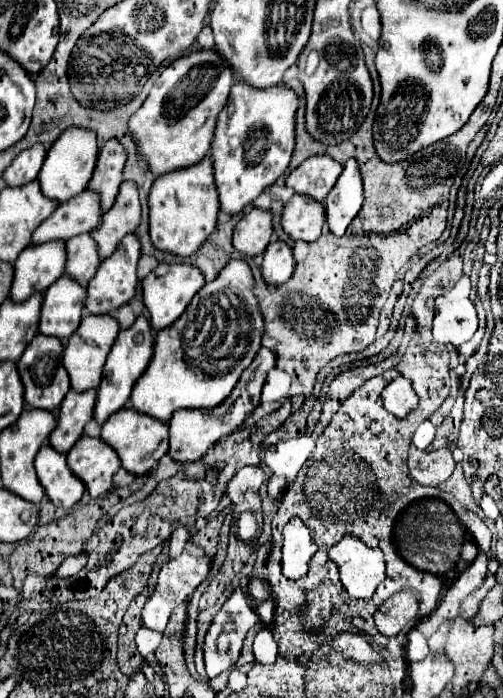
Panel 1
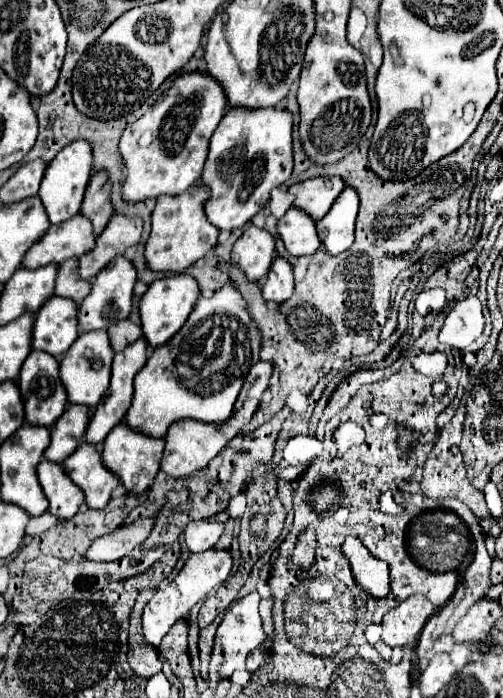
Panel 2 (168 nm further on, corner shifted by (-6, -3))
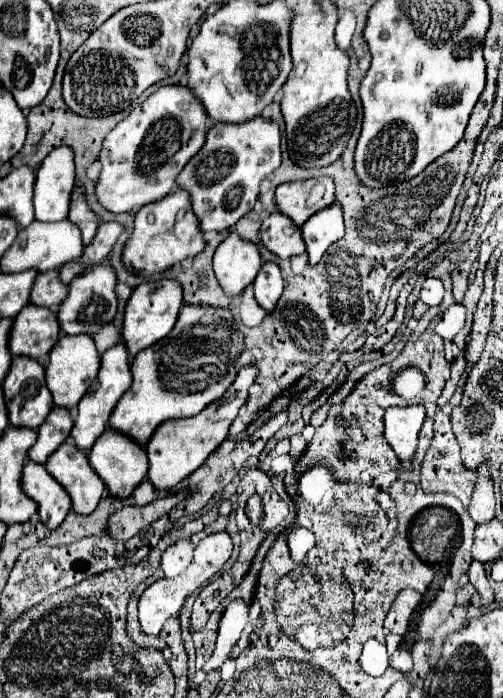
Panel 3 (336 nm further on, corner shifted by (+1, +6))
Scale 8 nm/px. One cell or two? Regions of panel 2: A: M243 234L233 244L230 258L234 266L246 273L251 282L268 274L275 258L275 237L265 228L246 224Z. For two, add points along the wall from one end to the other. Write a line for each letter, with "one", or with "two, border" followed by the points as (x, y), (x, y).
A: one

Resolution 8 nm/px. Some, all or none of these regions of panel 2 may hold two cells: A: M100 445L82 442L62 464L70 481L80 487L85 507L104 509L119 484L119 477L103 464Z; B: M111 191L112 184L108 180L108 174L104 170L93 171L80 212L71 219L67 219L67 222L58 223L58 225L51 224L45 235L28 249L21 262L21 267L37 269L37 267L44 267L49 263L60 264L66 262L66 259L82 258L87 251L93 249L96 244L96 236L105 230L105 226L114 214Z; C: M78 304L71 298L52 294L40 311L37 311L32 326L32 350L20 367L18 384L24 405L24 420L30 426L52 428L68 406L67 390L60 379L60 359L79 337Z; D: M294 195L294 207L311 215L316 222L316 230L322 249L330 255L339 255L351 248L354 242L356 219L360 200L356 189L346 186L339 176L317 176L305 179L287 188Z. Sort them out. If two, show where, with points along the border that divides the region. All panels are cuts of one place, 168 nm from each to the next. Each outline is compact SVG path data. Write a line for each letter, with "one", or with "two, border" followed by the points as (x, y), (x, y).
A: one
B: two, border (80, 212), (90, 221), (95, 236)
C: two, border (32, 350), (45, 350), (59, 359)
D: two, border (345, 185), (326, 213), (315, 221)

